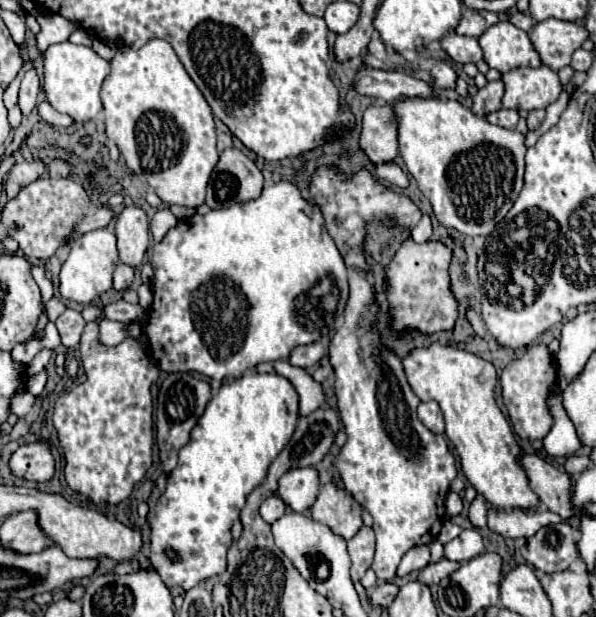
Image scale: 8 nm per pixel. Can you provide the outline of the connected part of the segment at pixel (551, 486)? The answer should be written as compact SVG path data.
M523 453L519 455L519 465L527 473L529 487L537 493L541 505L563 519L569 519L577 515L577 509L569 501L569 475L555 469L551 463L541 459L535 453Z

